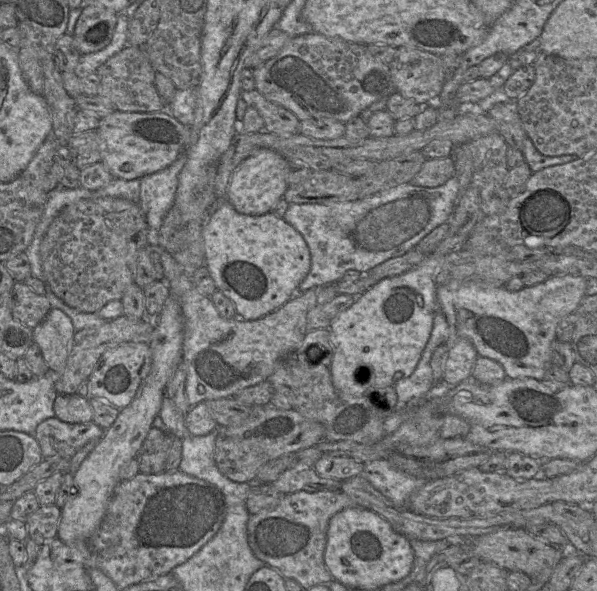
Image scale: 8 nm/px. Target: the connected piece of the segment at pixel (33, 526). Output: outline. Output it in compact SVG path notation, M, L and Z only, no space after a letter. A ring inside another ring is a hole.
M56 505L40 506L26 521L28 538L42 546L57 537L61 509Z

